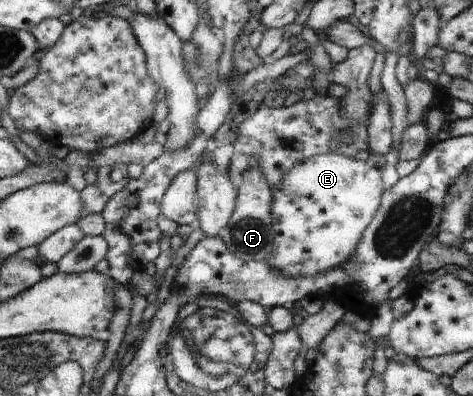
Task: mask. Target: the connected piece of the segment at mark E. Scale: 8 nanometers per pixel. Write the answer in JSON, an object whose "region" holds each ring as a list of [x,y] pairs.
{"region":[[[331,152],[300,162],[290,172],[286,172],[282,184],[273,194],[272,216],[274,216],[276,248],[272,256],[267,259],[268,264],[294,278],[318,276],[332,268],[342,266],[356,252],[354,248],[358,248],[362,234],[370,227],[374,216],[381,209],[382,198],[387,190],[382,180],[382,171],[369,166],[366,161],[358,161]]]}

